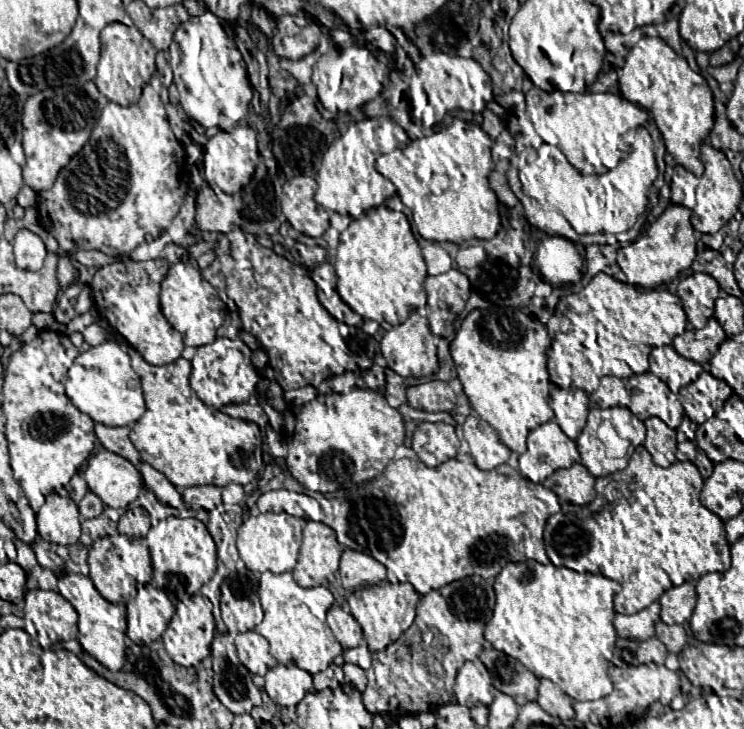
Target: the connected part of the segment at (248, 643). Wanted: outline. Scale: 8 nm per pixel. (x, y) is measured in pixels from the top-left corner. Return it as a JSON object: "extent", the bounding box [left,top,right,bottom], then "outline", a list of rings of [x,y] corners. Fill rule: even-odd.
{"extent":[236,631,276,675],"outline":[[[246,631],[236,635],[236,655],[240,663],[256,675],[266,675],[268,669],[276,665],[276,659],[268,651],[268,641],[256,633],[256,631]]]}

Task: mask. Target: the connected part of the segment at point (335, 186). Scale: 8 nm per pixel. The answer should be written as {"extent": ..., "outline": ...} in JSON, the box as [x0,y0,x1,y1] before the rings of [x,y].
{"extent":[316,117,409,219],"outline":[[[389,117],[365,118],[351,122],[348,130],[331,143],[323,154],[322,167],[316,173],[316,203],[340,215],[350,215],[353,219],[358,218],[362,211],[382,205],[388,197],[396,193],[396,187],[376,171],[376,159],[382,154],[405,146],[409,141],[405,130]]]}

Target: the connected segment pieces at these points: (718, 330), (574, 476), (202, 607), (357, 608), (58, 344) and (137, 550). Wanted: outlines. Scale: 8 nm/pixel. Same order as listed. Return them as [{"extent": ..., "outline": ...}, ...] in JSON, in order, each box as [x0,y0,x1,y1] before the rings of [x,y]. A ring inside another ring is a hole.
[{"extent":[672,317,726,365],"outline":[[[710,317],[704,329],[688,329],[682,335],[678,335],[672,345],[682,357],[706,365],[724,339],[726,339],[724,329],[714,317]]]},{"extent":[544,463,596,505],"outline":[[[574,463],[568,469],[554,471],[544,481],[544,487],[554,491],[562,501],[568,501],[574,505],[588,505],[596,497],[594,481],[596,479],[586,471],[584,465]]]},{"extent":[162,594,216,667],"outline":[[[200,594],[190,595],[190,597],[186,595],[186,599],[178,599],[176,613],[162,635],[162,643],[174,663],[182,667],[196,667],[198,663],[202,663],[202,659],[210,655],[210,645],[214,635],[216,635],[216,625],[212,617],[210,600]]]},{"extent":[348,569,420,653],"outline":[[[388,569],[387,578],[379,582],[379,585],[370,585],[366,589],[350,593],[348,605],[352,609],[354,619],[362,625],[364,639],[366,639],[368,649],[372,653],[382,651],[384,647],[394,643],[412,625],[412,621],[416,616],[418,599],[420,599],[420,593],[410,583],[398,581],[396,575],[388,571]]]},{"extent":[2,329,96,512],"outline":[[[48,329],[40,331],[32,343],[22,345],[6,367],[2,411],[6,415],[10,467],[35,512],[56,485],[66,485],[78,473],[96,443],[94,421],[78,411],[64,393],[66,373],[78,353],[68,335]]]},{"extent":[88,533,152,603],"outline":[[[120,533],[96,539],[88,549],[88,565],[94,587],[110,603],[127,603],[130,597],[136,595],[136,584],[148,584],[152,579],[151,556],[146,543]]]}]

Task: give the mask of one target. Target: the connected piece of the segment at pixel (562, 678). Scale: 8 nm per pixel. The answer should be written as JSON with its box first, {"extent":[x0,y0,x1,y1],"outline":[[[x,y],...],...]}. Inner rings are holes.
{"extent":[484,563,620,701],"outline":[[[508,563],[494,581],[496,607],[484,629],[494,649],[518,659],[536,677],[554,681],[576,701],[612,693],[608,663],[616,643],[612,597],[620,585],[604,575],[576,573],[552,563]]]}

